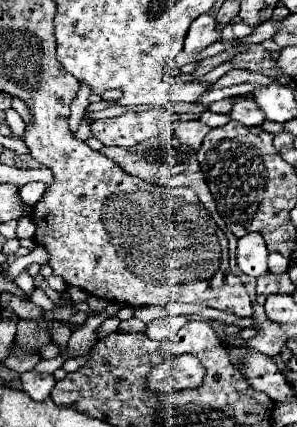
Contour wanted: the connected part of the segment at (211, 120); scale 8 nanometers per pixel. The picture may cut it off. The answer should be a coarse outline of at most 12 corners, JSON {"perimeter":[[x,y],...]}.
{"perimeter":[[211,110],[199,116],[209,128],[223,126],[229,122],[227,116],[215,114]]}

